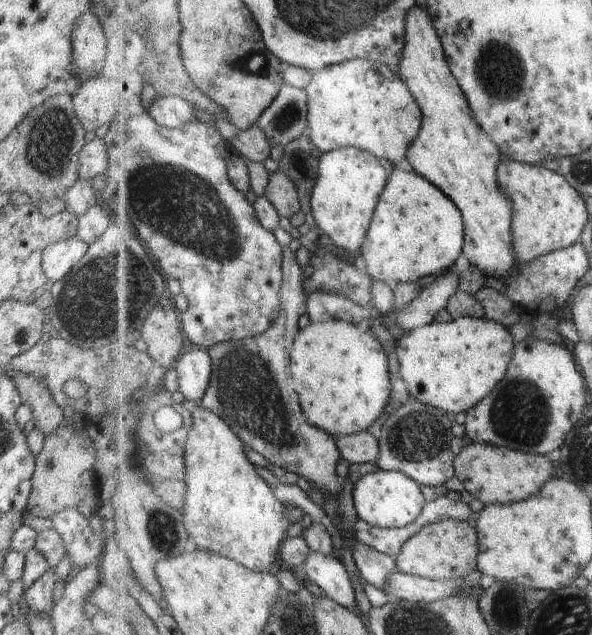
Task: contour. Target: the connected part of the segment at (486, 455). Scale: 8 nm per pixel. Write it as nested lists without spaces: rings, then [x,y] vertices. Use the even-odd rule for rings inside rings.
[[[473,442],[456,457],[456,475],[466,490],[485,505],[508,505],[532,499],[542,493],[541,489],[555,475],[555,463],[543,455]]]

